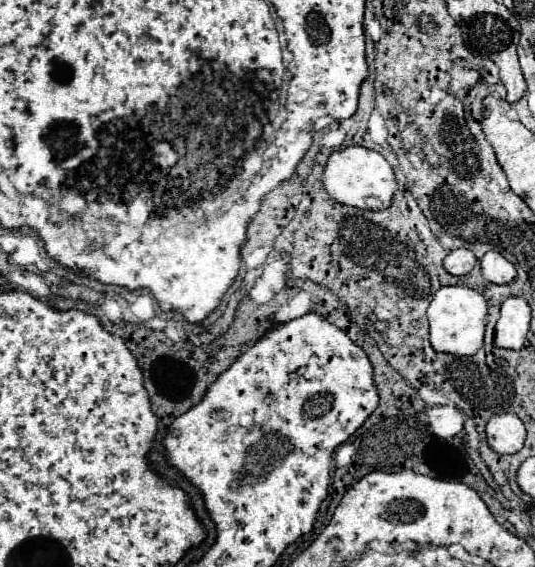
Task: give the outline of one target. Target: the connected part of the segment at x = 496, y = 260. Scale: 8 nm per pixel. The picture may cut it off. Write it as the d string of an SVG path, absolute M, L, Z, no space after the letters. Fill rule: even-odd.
M489 251L483 255L481 273L489 283L495 283L495 285L507 285L517 275L515 267L497 251Z

